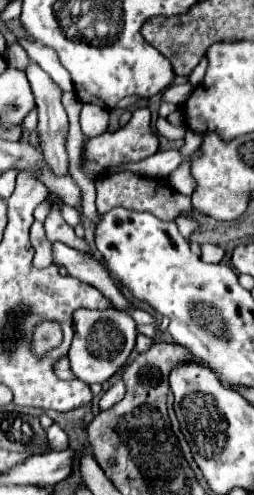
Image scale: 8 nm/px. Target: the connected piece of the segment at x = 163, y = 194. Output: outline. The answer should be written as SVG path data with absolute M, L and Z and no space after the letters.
M122 171L116 175L106 175L96 179L96 207L100 213L108 213L114 207L124 207L132 211L148 211L164 221L174 221L180 215L190 215L194 211L190 197L172 189L162 177L146 177L132 171Z

